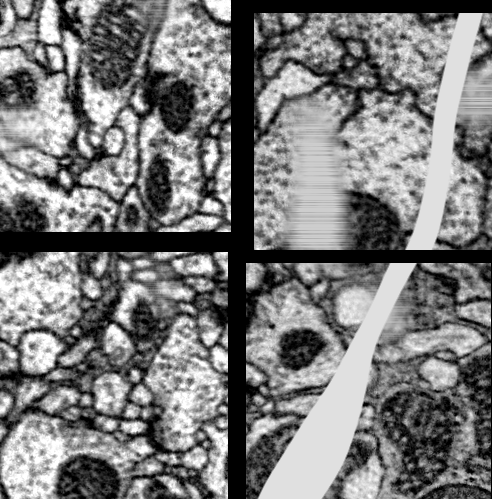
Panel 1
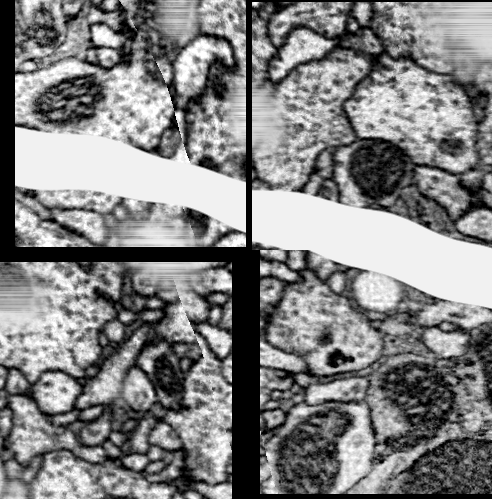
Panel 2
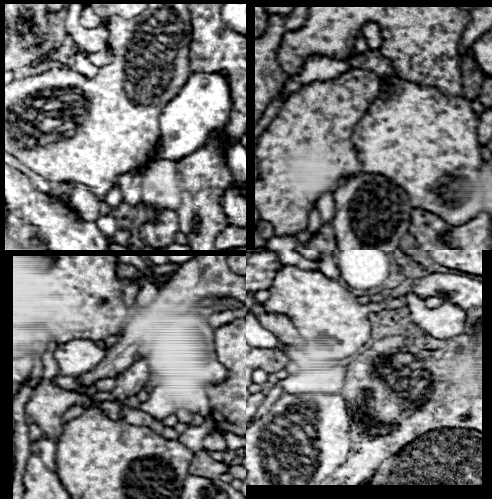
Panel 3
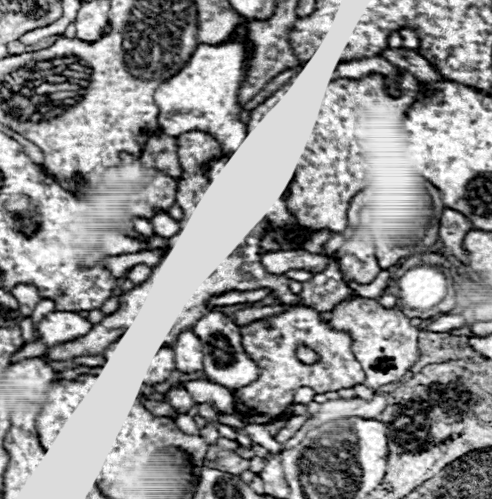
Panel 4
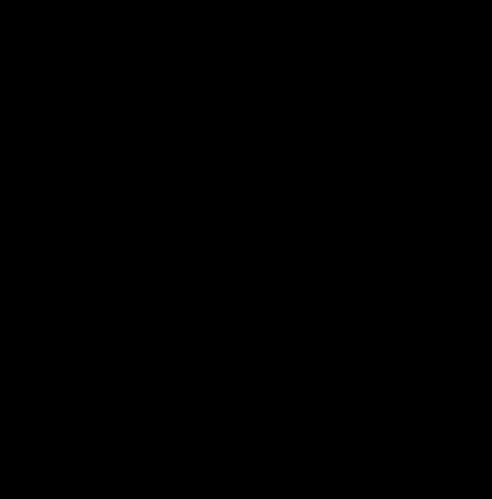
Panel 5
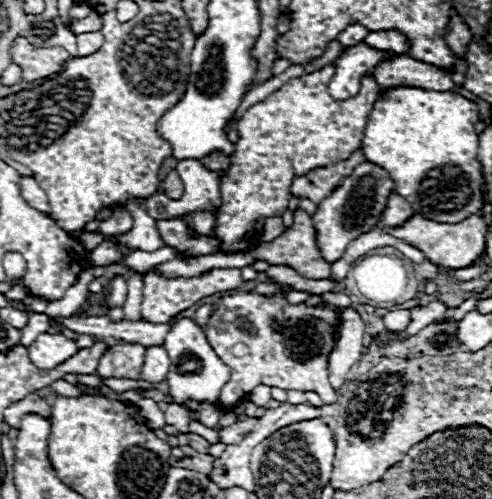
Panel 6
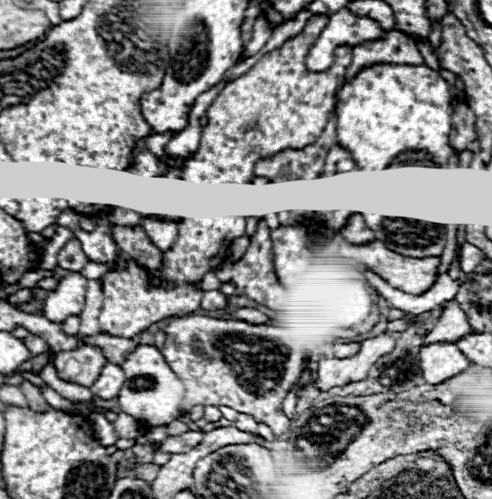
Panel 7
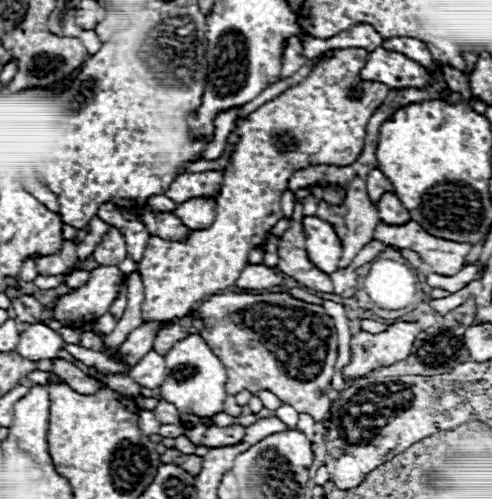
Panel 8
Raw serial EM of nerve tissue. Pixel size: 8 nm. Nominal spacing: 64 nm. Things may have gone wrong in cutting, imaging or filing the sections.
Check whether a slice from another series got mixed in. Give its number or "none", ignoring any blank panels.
none

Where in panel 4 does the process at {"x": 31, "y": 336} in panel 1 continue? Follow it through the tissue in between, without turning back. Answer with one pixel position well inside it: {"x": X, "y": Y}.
{"x": 59, "y": 328}

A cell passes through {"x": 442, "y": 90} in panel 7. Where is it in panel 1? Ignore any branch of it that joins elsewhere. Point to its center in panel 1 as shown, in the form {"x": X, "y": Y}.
{"x": 388, "y": 152}

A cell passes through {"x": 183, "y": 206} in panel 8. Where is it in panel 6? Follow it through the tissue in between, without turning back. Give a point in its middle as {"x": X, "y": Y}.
{"x": 204, "y": 223}

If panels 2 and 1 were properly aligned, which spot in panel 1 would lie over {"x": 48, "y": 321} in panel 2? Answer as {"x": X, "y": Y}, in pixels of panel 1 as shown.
{"x": 30, "y": 284}

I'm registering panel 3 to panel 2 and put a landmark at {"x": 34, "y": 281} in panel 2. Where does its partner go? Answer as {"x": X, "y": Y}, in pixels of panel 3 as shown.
{"x": 53, "y": 241}

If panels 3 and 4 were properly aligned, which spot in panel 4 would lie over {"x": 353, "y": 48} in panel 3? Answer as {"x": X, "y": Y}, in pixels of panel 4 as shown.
{"x": 385, "y": 45}

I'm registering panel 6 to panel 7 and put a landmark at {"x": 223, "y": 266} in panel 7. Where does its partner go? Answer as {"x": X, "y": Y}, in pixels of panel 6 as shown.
{"x": 260, "y": 243}

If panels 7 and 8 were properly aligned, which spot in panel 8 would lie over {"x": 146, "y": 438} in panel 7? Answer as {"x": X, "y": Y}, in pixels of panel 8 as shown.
{"x": 190, "y": 427}

